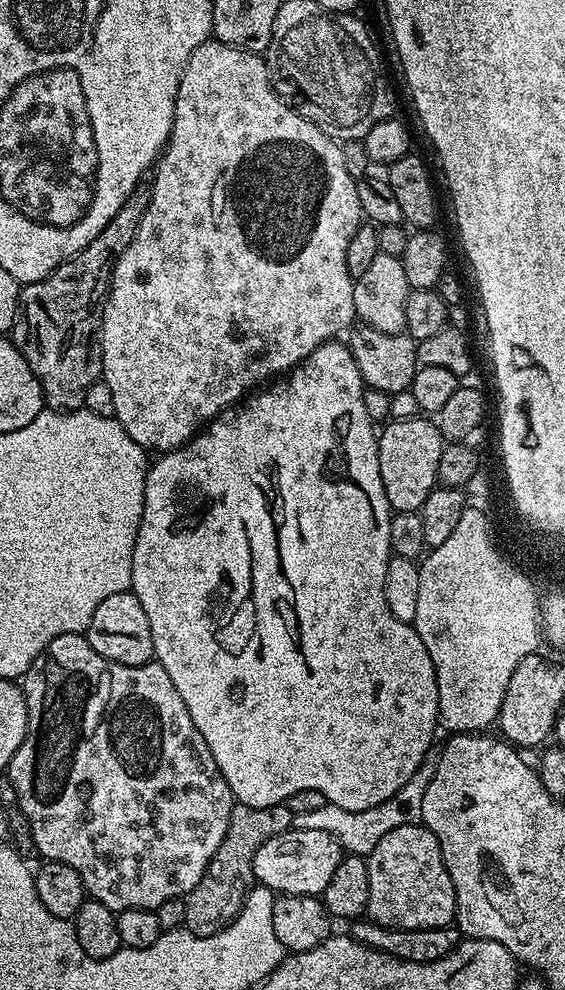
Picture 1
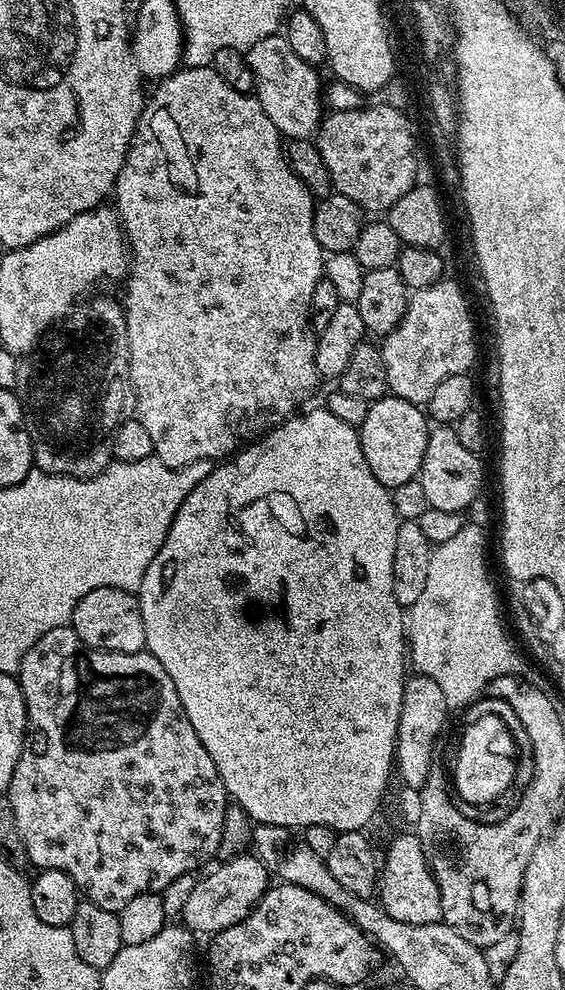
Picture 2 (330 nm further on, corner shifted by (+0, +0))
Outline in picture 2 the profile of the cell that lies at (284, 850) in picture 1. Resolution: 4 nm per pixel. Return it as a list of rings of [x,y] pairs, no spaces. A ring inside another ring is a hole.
[[[241,854],[217,863],[213,872],[197,879],[194,891],[182,913],[183,927],[193,934],[215,934],[242,921],[252,913],[252,907],[264,897],[270,887],[270,871],[255,854]]]

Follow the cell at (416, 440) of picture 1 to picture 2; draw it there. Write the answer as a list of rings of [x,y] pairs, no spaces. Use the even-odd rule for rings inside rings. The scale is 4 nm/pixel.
[[[391,394],[371,401],[366,422],[362,422],[358,431],[362,454],[370,470],[374,470],[374,478],[378,478],[385,488],[393,490],[419,477],[430,431],[429,417],[421,405],[411,404]]]

